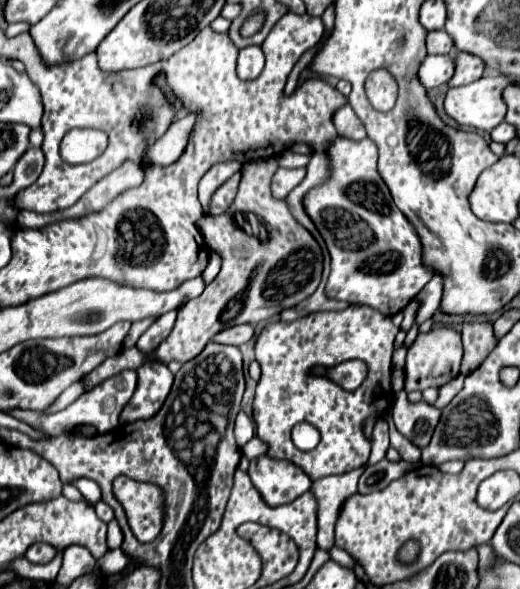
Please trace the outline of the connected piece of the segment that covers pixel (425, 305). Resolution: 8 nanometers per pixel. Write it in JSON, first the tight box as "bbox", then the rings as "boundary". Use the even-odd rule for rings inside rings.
{"bbox":[416,272,444,324],"boundary":[[[436,272],[432,276],[432,280],[426,284],[426,288],[416,296],[420,300],[420,310],[416,312],[416,322],[422,324],[424,320],[428,320],[440,306],[442,300],[442,288],[444,288],[444,280],[442,274]]]}

